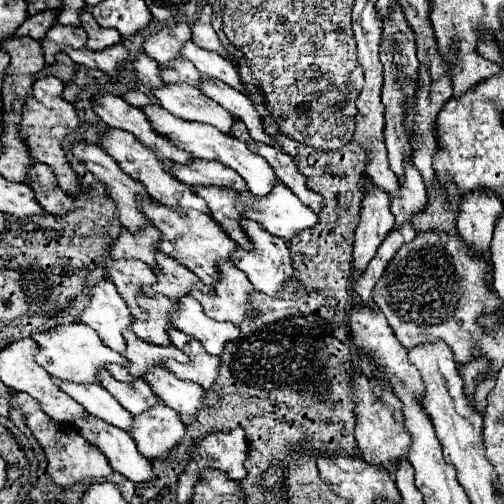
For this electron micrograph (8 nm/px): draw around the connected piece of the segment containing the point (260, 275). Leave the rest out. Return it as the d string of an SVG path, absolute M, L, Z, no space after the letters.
M243 218L241 228L245 228L245 234L249 236L249 240L253 244L253 250L237 248L237 252L233 252L231 262L237 268L241 268L241 272L245 272L245 276L249 276L249 282L253 284L253 288L257 288L257 290L261 290L261 292L265 292L269 296L275 296L293 274L291 258L289 258L289 246L285 244L285 240L265 232L257 222L251 222L251 220Z

